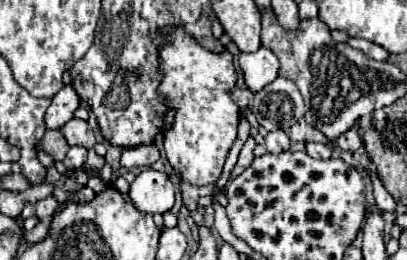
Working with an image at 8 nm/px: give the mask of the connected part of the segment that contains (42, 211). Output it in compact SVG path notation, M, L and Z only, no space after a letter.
M46 197L46 199L42 199L42 201L34 203L34 205L26 205L20 217L22 217L22 219L28 219L28 217L32 217L32 215L38 215L40 219L50 219L50 217L54 215L56 207L58 207L58 203L56 203L52 197Z

